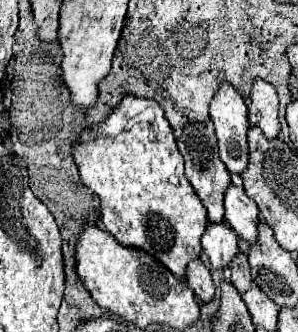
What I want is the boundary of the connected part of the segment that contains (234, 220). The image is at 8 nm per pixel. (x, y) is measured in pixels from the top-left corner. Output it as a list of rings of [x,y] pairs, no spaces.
[[[229,185],[225,193],[225,221],[239,235],[239,239],[253,245],[259,233],[259,209],[253,199],[245,195],[243,187]]]

